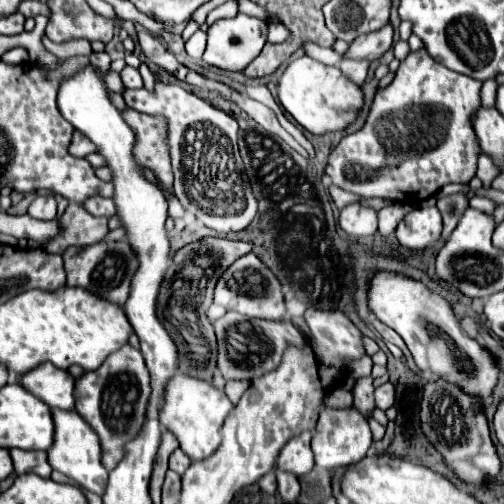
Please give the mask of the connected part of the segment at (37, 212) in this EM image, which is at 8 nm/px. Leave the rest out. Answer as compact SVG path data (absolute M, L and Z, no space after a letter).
M52 194L50 196L38 196L30 204L28 214L32 218L38 218L38 220L56 220L56 198Z

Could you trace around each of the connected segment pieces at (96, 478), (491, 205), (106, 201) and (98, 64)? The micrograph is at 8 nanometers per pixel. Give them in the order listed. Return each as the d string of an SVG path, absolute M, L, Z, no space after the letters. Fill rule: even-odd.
M52 408L52 422L54 422L54 442L46 450L48 464L54 470L58 470L58 472L66 474L68 478L76 480L78 484L82 484L86 490L102 496L106 482L108 482L108 472L100 462L100 440L96 436L96 432L92 432L92 428L88 428L88 424L82 420L82 416L76 414L74 410Z
M472 196L470 198L470 206L476 208L476 210L482 210L482 212L492 214L494 208L496 208L496 202L490 200L490 198L484 198L484 196Z
M90 196L86 202L84 202L84 208L92 214L92 216L114 216L116 212L116 206L114 206L114 200L112 198L102 198L102 196Z
M100 52L100 54L92 54L90 56L90 64L98 70L98 72L104 72L110 68L110 56L106 52Z

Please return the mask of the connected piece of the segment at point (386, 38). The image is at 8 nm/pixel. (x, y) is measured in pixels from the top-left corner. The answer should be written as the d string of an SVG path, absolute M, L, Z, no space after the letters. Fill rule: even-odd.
M386 22L380 30L374 30L374 32L368 32L368 34L362 34L358 36L344 58L356 58L356 60L362 60L362 58L368 58L368 60L378 60L390 46L392 46L392 36L394 36L394 28L390 22Z

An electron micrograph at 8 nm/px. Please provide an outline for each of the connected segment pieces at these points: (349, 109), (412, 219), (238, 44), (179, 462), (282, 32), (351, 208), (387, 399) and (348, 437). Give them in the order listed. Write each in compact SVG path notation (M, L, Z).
M302 56L288 64L278 84L278 98L284 110L290 112L294 120L314 136L324 136L348 128L364 106L364 92L356 82L342 74L340 68L320 64L310 56Z
M436 206L414 208L396 228L396 238L410 250L424 250L442 234L442 216Z
M238 14L234 18L218 20L208 28L208 46L204 52L204 62L228 72L242 72L264 48L266 44L266 22Z
M176 448L174 452L172 452L172 456L170 456L170 470L174 470L174 472L178 472L180 476L188 470L188 466L190 466L190 458L180 450L180 448Z
M268 22L268 42L284 42L288 38L288 30L282 24Z
M354 202L354 204L348 204L346 208L340 210L338 224L352 238L366 238L366 236L376 234L378 216L376 216L374 208L362 206L360 202Z
M390 382L382 384L380 388L376 388L374 394L376 394L376 406L380 410L388 410L394 404L394 400L396 400L396 388Z
M324 408L316 426L316 432L312 436L312 452L316 458L316 466L326 468L326 470L334 470L338 466L350 466L360 462L368 448L372 444L372 434L370 434L370 426L368 420L356 412L356 408Z

